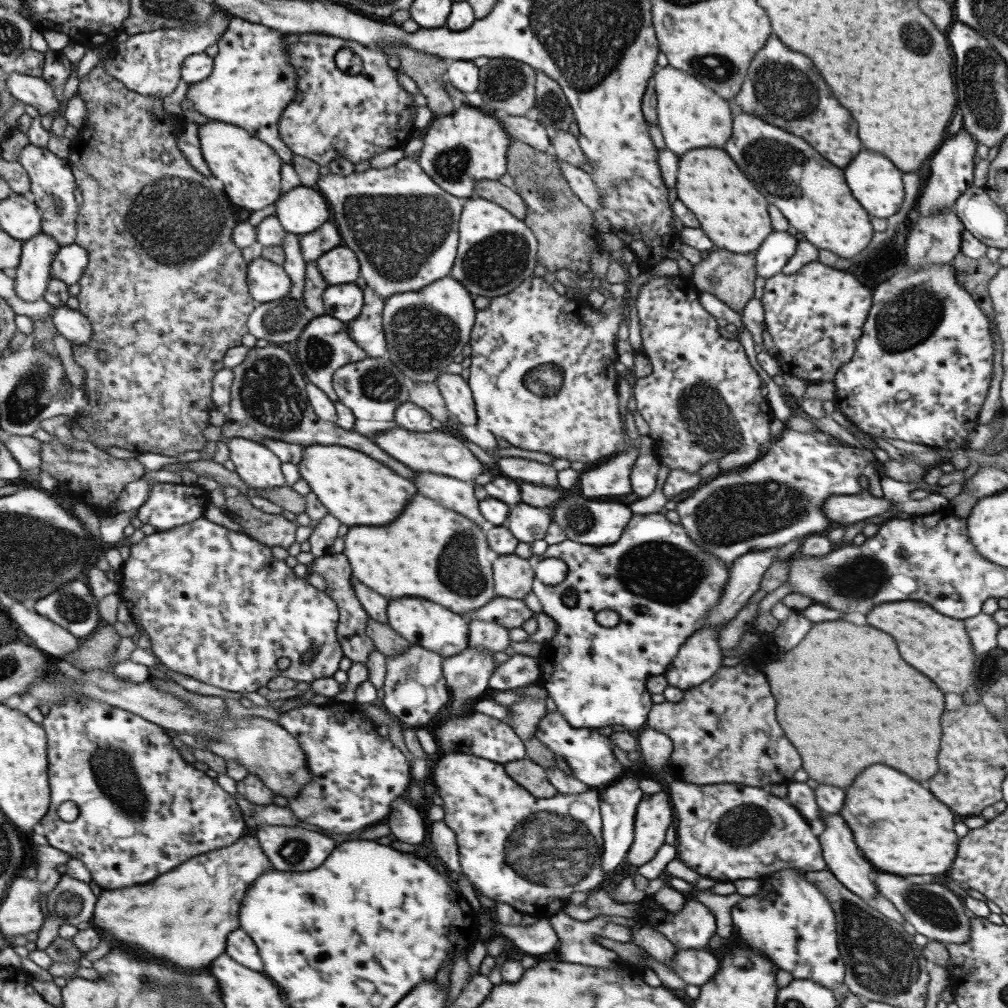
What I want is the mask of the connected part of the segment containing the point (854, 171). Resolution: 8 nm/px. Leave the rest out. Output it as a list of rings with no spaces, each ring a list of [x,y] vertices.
[[[860,150],[855,158],[847,164],[845,170],[845,182],[853,194],[853,198],[875,218],[889,218],[893,216],[901,202],[903,202],[903,186],[901,186],[901,172],[895,170],[895,166],[883,158],[881,154]]]

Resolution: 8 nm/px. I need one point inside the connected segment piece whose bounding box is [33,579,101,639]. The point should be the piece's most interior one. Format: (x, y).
(71, 606)

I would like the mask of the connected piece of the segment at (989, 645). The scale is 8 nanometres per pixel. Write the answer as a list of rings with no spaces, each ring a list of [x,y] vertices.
[[[979,613],[963,622],[965,622],[965,630],[970,640],[969,644],[973,648],[974,657],[996,648],[996,634],[999,626],[992,615]]]

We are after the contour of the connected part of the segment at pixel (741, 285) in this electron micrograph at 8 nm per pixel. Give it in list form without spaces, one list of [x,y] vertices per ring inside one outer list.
[[[713,248],[704,253],[704,257],[692,266],[689,278],[694,288],[716,296],[720,302],[727,305],[730,310],[740,313],[745,304],[753,297],[753,280],[756,278],[755,253],[735,254],[723,249]]]

